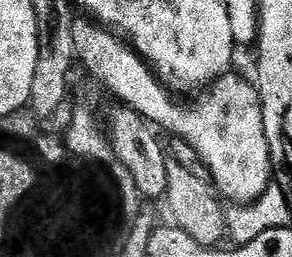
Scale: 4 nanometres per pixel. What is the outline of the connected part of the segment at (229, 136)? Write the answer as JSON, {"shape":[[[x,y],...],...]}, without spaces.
{"shape":[[[77,19],[74,23],[74,51],[76,60],[85,64],[86,69],[93,77],[98,77],[115,96],[118,97],[122,106],[133,109],[141,114],[146,121],[154,126],[166,129],[166,134],[182,137],[203,159],[203,163],[209,168],[209,176],[216,192],[229,203],[248,203],[259,199],[263,191],[269,189],[275,177],[273,168],[273,156],[267,143],[267,131],[263,127],[263,107],[261,97],[257,94],[257,86],[252,80],[244,81],[236,77],[233,71],[218,77],[212,85],[204,91],[196,94],[194,103],[190,109],[184,109],[176,105],[174,94],[161,84],[156,73],[145,61],[136,49],[130,47],[118,34],[108,30],[104,25],[98,25],[92,19]]]}

